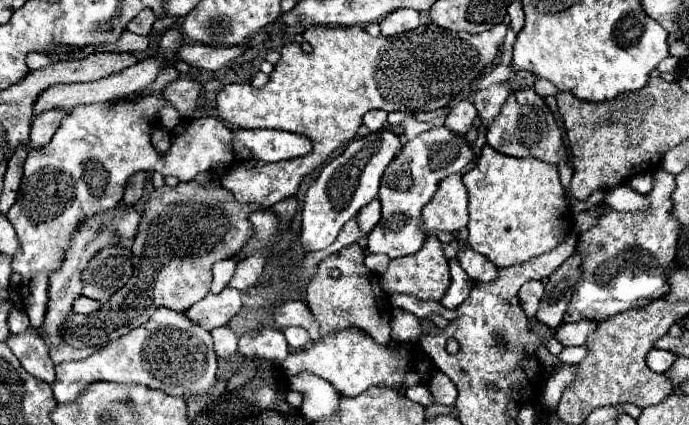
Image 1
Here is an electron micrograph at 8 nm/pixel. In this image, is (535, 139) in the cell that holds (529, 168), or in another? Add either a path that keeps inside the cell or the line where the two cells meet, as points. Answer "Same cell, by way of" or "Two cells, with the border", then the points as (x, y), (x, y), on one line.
Two cells, with the border (487, 144), (492, 149), (510, 157), (534, 158), (555, 165), (555, 168), (558, 168), (558, 173), (565, 189), (565, 196), (573, 214)

